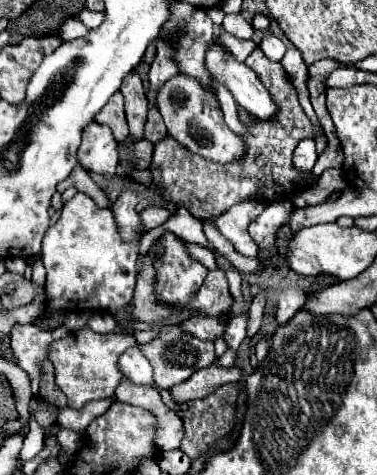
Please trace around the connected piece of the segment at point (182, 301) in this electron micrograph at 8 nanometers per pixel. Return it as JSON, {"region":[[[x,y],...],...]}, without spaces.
{"region":[[[164,232],[158,244],[164,248],[164,256],[156,260],[156,294],[160,296],[160,304],[186,308],[192,292],[204,282],[208,268],[194,260],[186,250],[186,242],[172,232]]]}

